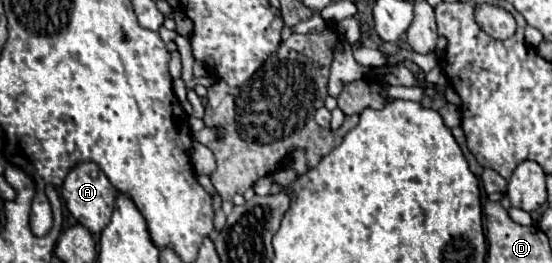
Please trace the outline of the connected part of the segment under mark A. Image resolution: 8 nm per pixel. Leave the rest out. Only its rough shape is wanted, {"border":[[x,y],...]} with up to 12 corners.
{"border":[[95,163],[77,165],[61,189],[93,235],[111,219],[117,191]]}

